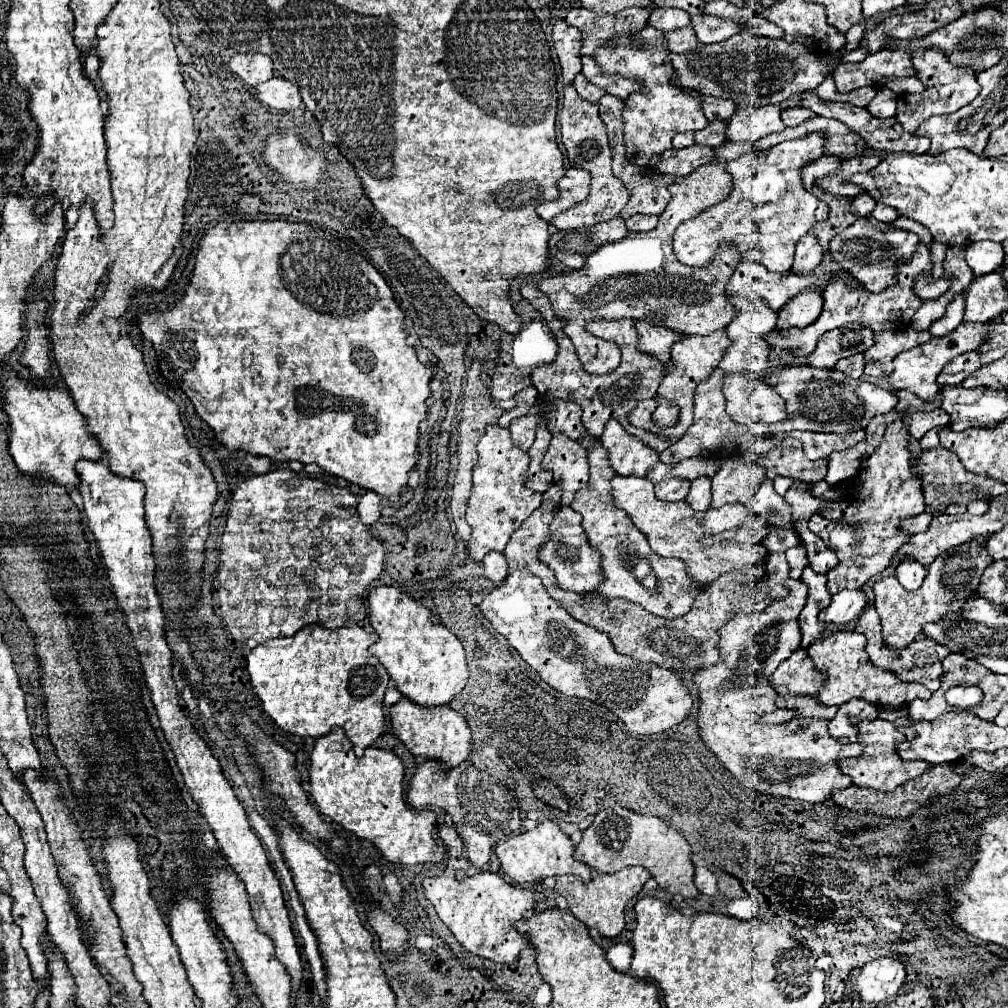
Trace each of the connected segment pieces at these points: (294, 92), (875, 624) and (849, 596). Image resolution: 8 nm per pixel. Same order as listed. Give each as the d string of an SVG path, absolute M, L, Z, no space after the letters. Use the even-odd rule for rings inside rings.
M274 77L266 83L260 83L256 87L256 91L258 91L260 101L264 101L266 105L270 105L278 111L294 111L302 105L298 87L282 77Z
M870 607L870 609L866 609L866 611L862 613L862 617L860 617L858 623L856 623L856 631L866 637L866 641L868 641L868 643L866 643L866 651L868 651L868 655L870 655L870 659L874 661L876 667L880 667L880 669L884 669L884 671L892 671L892 673L894 673L898 679L902 679L904 683L922 683L922 685L924 685L926 689L930 689L932 693L940 687L942 659L950 655L950 651L948 651L944 645L940 645L940 643L936 643L936 641L924 637L924 639L912 643L912 645L910 645L908 649L904 649L904 651L892 651L892 649L884 647L884 641L882 641L882 635L880 635L880 621L878 621L878 615L876 615L876 609L874 609L874 607Z
M862 589L840 591L832 597L832 603L820 613L824 623L834 623L838 627L854 621L866 609L866 595Z

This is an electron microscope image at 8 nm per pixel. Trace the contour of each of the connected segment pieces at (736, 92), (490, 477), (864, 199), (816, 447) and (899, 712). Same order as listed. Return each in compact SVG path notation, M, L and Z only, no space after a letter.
M746 31L714 45L700 45L698 49L682 55L670 53L670 61L680 87L702 95L732 99L738 107L746 109L784 103L792 95L816 89L826 75L826 61L816 59L816 55L806 47L798 47L798 43L788 43L784 39L774 41L758 37Z
M500 425L486 427L478 443L478 455L466 511L466 521L472 527L468 551L474 561L482 561L488 551L504 551L510 535L542 505L542 493L524 487L528 479L528 453L512 443L508 429Z
M864 193L858 195L858 197L854 197L854 201L852 201L852 211L858 217L868 217L874 207L876 207L876 201L870 195L864 195Z
M798 431L794 435L798 441L802 441L804 445L804 453L810 461L818 461L828 457L834 451L844 451L852 445L856 445L858 441L862 441L866 437L864 431L856 431L852 435L824 435L824 433L808 433L808 431Z
M884 707L884 709L880 709L878 717L880 717L880 719L886 719L886 721L890 721L890 723L894 723L894 725L900 729L900 727L904 727L904 725L902 725L898 719L910 717L910 713L908 713L908 707Z

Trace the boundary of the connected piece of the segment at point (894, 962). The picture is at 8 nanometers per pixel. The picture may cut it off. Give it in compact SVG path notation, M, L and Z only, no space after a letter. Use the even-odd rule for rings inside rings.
M880 957L866 963L856 979L858 993L866 1003L892 999L906 979L906 969L898 959Z

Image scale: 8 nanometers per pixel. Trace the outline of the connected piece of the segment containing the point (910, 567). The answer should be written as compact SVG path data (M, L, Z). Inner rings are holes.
M902 559L896 567L896 577L907 591L917 590L926 577L926 568L914 559Z

